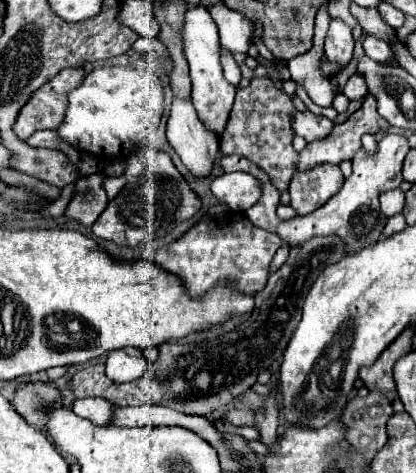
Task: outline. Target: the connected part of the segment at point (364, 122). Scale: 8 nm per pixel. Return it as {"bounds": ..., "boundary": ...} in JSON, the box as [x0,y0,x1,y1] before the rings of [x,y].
{"bounds":[297,92,391,172],"boundary":[[[369,92],[363,100],[363,106],[351,114],[343,124],[337,124],[331,134],[323,140],[317,140],[317,142],[311,142],[307,144],[307,148],[303,152],[299,152],[299,162],[297,162],[297,172],[303,172],[303,170],[309,170],[313,166],[319,166],[319,164],[339,164],[343,160],[351,160],[357,152],[359,152],[359,144],[361,144],[361,136],[363,134],[379,134],[379,132],[387,132],[391,128],[391,124],[381,118],[377,114],[377,102],[375,102],[375,96]]]}

